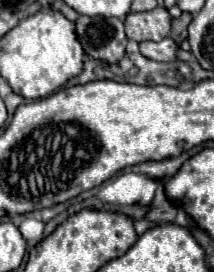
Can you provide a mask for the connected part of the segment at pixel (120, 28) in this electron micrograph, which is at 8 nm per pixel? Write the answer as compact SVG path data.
M80 16L76 20L76 34L84 44L84 52L96 60L114 64L116 60L124 58L126 34L122 20L104 16Z

